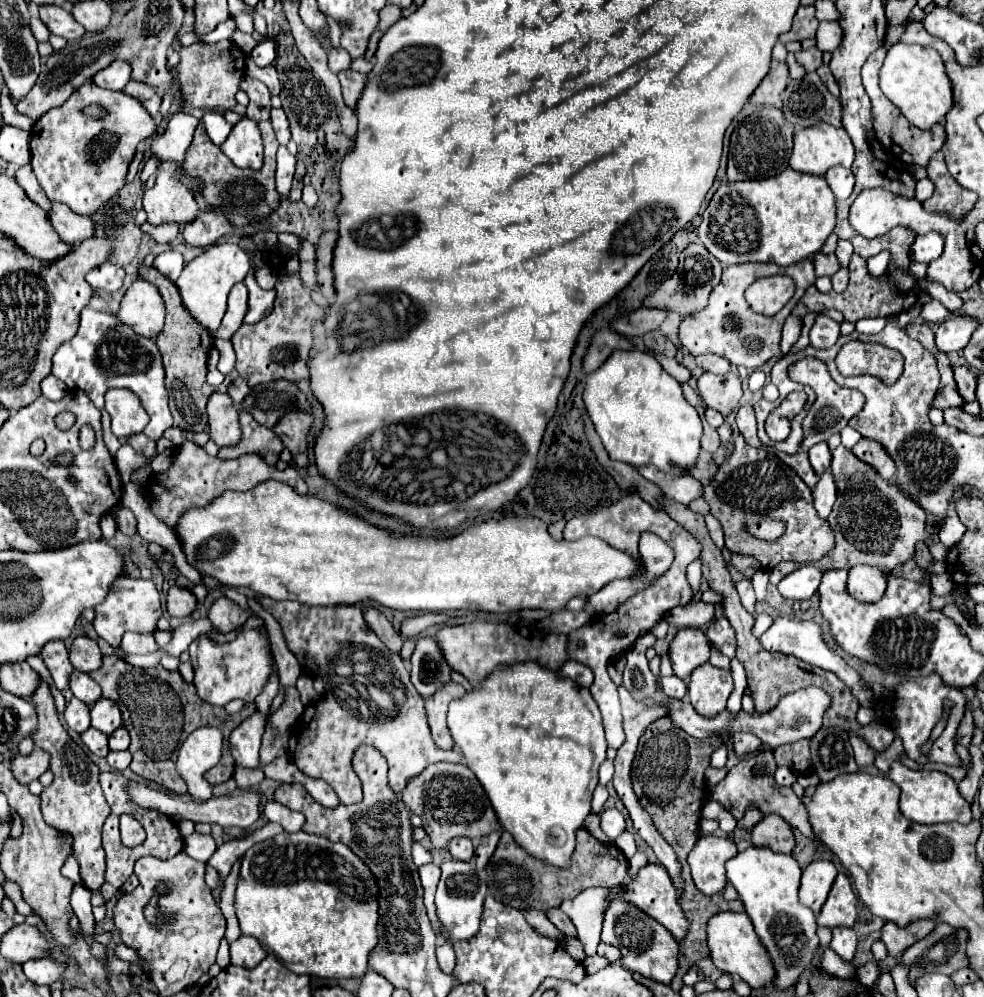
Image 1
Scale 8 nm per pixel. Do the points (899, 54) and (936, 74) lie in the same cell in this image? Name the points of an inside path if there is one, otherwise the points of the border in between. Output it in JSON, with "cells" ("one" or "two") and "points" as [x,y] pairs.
{"cells":"one","points":[[918,64]]}

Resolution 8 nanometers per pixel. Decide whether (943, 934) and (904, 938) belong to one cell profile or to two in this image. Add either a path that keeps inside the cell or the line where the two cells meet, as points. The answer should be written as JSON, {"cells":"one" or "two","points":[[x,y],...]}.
{"cells":"two","points":[[899,958],[906,952],[906,949],[927,937],[928,933],[934,930],[935,924]]}

